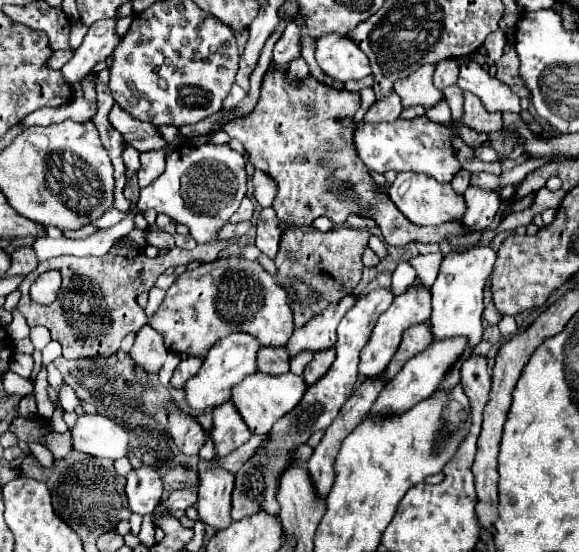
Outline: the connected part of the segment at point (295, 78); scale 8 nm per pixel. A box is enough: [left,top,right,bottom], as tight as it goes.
[288,58,310,82]

